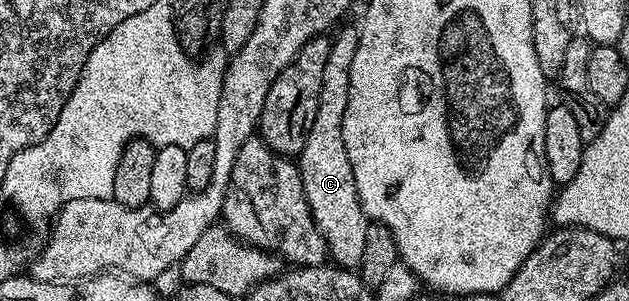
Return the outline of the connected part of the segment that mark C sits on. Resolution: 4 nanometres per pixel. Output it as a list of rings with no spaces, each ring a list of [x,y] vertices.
[[[342,27],[334,32],[331,39],[329,61],[325,63],[325,73],[321,73],[323,84],[317,117],[313,117],[309,141],[297,157],[311,216],[325,237],[330,258],[336,264],[340,259],[351,259],[351,255],[365,253],[365,229],[369,222],[357,197],[357,185],[353,181],[353,169],[349,165],[349,153],[345,149],[343,136],[343,114],[349,105],[349,69],[353,65],[353,53],[357,53],[359,48],[359,27]]]

